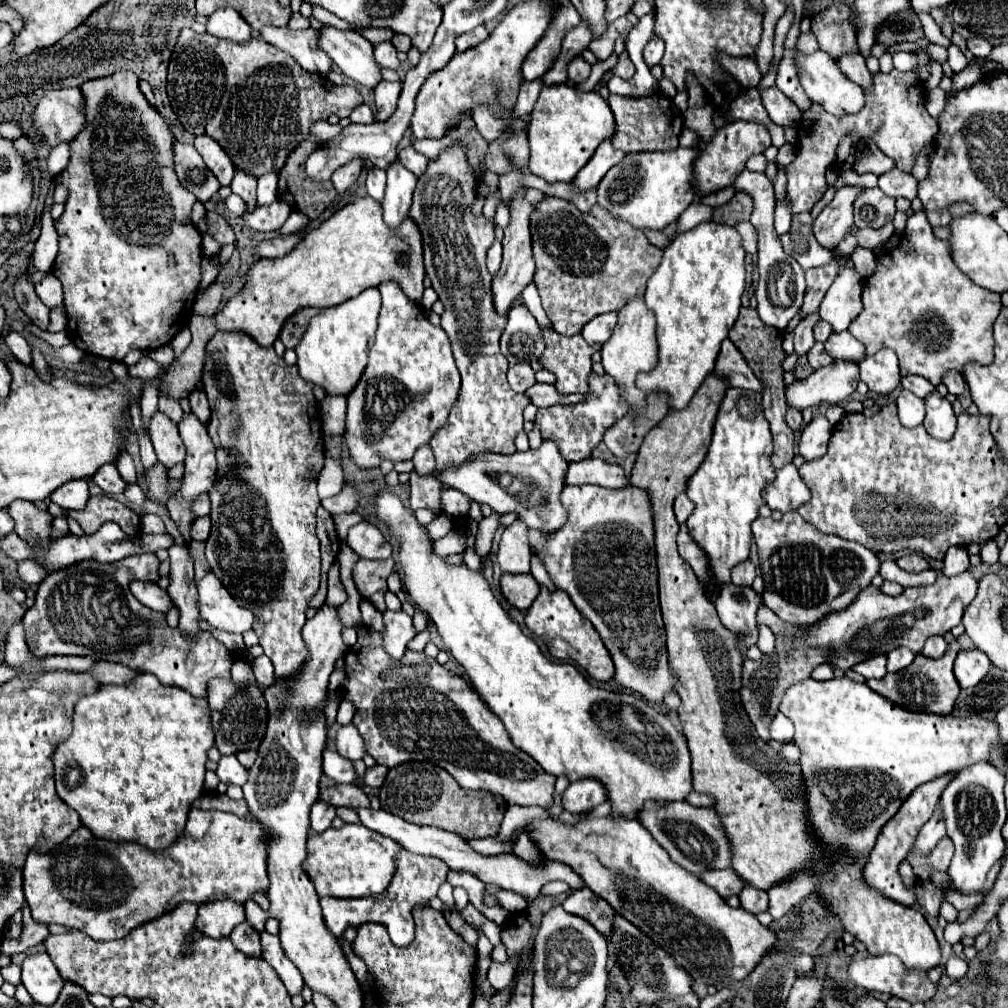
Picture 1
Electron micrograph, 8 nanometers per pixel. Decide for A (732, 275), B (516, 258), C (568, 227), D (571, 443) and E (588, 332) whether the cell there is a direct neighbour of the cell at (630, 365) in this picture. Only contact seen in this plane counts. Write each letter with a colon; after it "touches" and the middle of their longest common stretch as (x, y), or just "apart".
A: touches (656, 345)
B: apart
C: touches (628, 300)
D: touches (619, 389)
E: touches (612, 330)

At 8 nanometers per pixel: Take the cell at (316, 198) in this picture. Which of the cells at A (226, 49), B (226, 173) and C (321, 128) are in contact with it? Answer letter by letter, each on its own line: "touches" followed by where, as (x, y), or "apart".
A: touches (290, 154)
B: apart
C: touches (314, 140)

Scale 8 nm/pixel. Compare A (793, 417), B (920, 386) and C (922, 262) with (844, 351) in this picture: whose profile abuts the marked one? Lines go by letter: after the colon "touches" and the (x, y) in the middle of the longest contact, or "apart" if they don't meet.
A: apart
B: apart
C: touches (857, 340)

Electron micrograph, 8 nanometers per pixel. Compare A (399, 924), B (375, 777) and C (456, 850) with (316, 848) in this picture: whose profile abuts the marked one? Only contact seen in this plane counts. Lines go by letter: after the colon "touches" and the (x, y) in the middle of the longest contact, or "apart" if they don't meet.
A: touches (372, 894)
B: apart
C: touches (381, 834)

